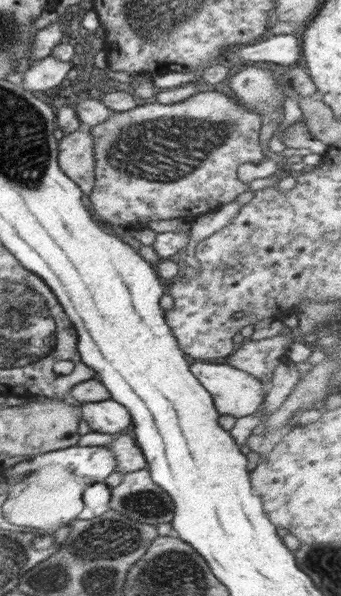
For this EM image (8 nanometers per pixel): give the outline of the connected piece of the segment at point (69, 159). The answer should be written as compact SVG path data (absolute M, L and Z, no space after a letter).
M87 126L76 130L58 141L58 164L62 172L81 188L82 193L89 195L96 182L93 137Z

